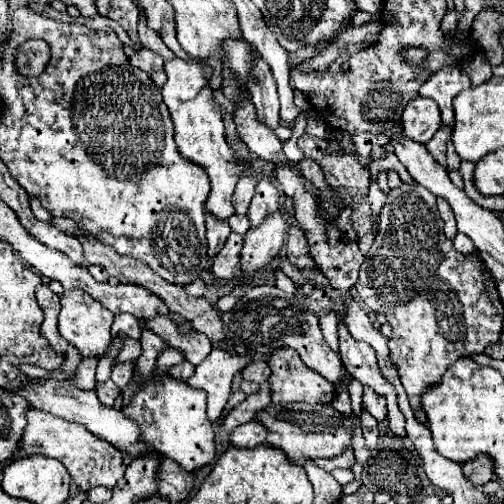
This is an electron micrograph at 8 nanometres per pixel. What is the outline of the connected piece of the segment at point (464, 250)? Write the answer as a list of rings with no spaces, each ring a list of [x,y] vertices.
[[[458,234],[456,236],[456,240],[454,240],[454,248],[460,252],[460,254],[464,254],[464,256],[468,256],[468,254],[472,254],[472,252],[476,252],[476,246],[474,246],[474,242],[466,236],[466,234]]]

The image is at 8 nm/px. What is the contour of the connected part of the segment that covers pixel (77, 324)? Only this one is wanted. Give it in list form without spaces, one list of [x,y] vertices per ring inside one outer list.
[[[80,288],[66,290],[60,296],[62,310],[58,316],[58,330],[64,340],[68,340],[72,346],[76,346],[82,356],[94,356],[94,354],[106,354],[110,344],[110,328],[114,322],[114,314],[106,310],[96,298],[92,298],[88,292]]]

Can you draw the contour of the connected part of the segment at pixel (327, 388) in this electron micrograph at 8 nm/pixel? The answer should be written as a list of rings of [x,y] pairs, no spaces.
[[[292,348],[276,350],[270,360],[272,368],[270,386],[274,404],[306,402],[306,404],[330,404],[336,388],[328,384],[318,372],[312,372]]]

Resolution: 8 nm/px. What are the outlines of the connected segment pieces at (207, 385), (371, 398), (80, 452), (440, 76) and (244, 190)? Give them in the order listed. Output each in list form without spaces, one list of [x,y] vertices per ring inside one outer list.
[[[214,348],[202,364],[196,366],[192,378],[188,378],[188,386],[196,390],[204,390],[208,396],[208,420],[216,422],[228,402],[234,374],[238,374],[250,362],[248,356],[228,354],[222,348]]]
[[[364,388],[362,406],[364,406],[378,422],[386,420],[386,404],[384,404],[384,400],[380,400],[380,396],[376,396],[376,392],[372,392],[372,388]]]
[[[28,410],[28,426],[16,456],[30,456],[34,452],[60,460],[80,490],[90,490],[94,486],[114,488],[116,482],[124,476],[122,456],[116,452],[116,448],[112,448],[112,444],[104,444],[104,440],[88,434],[88,430],[80,428],[80,424],[58,420],[56,416],[40,410]]]
[[[452,66],[440,70],[436,76],[426,80],[420,88],[420,96],[432,98],[442,112],[442,124],[452,128],[452,120],[454,120],[452,100],[458,92],[466,90],[468,86],[470,86],[470,76],[466,74],[466,70]]]
[[[242,176],[240,178],[240,182],[236,186],[236,192],[234,192],[236,214],[246,214],[248,212],[250,200],[254,196],[254,188],[256,188],[256,178],[252,178],[252,176]]]

